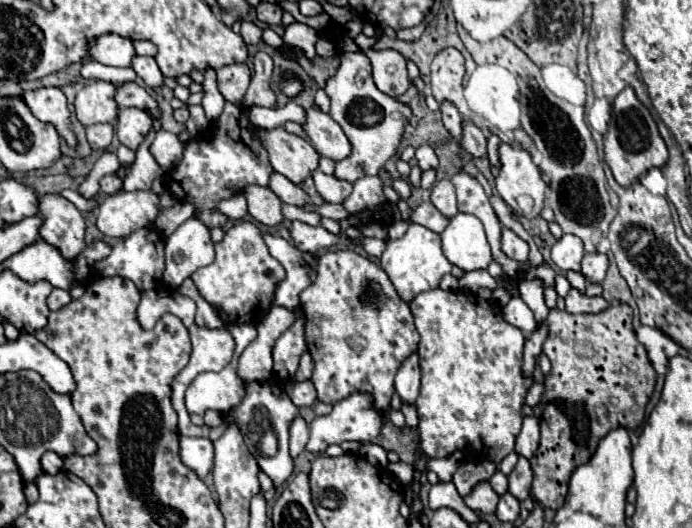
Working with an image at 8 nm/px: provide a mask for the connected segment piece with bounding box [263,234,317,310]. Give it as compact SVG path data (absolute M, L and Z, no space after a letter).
M263 234L263 236L271 256L277 258L287 272L287 278L281 284L277 284L273 304L289 310L299 310L299 294L315 280L317 258L297 250L295 246L291 246L287 240L279 236L271 236L271 234Z

